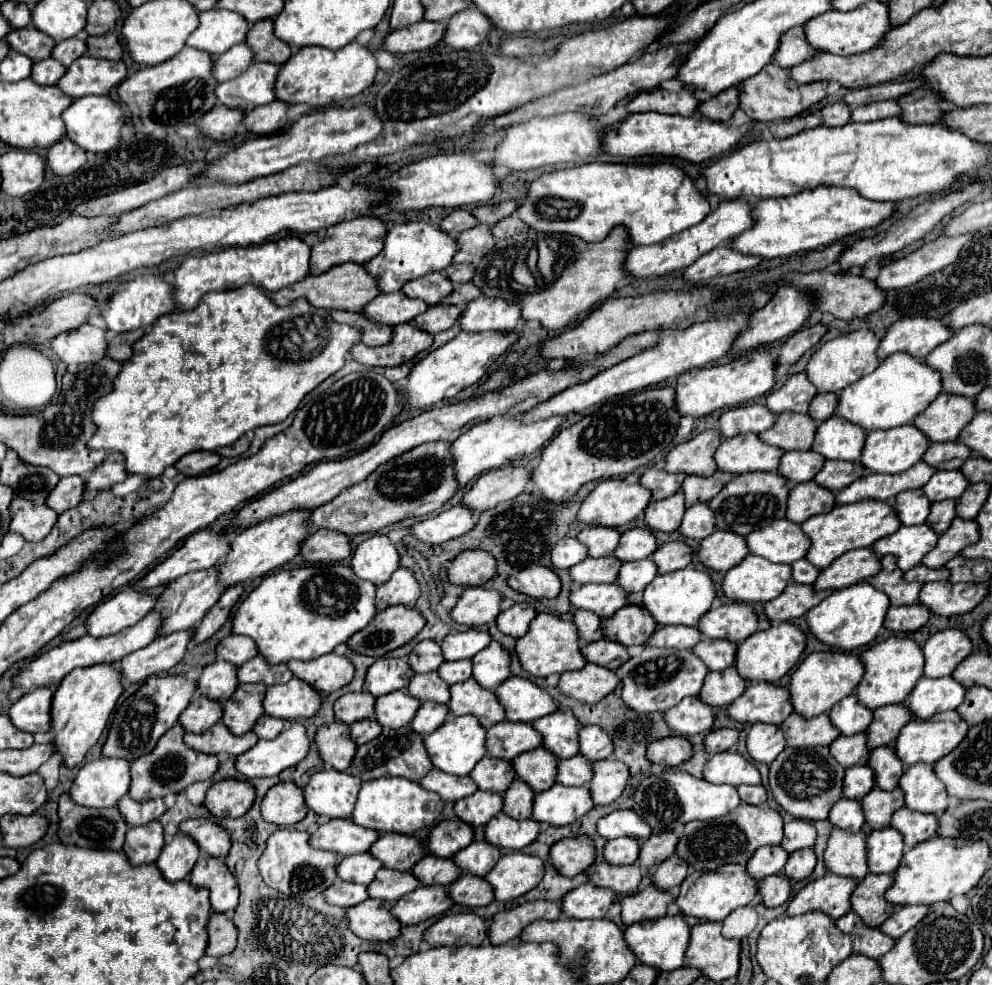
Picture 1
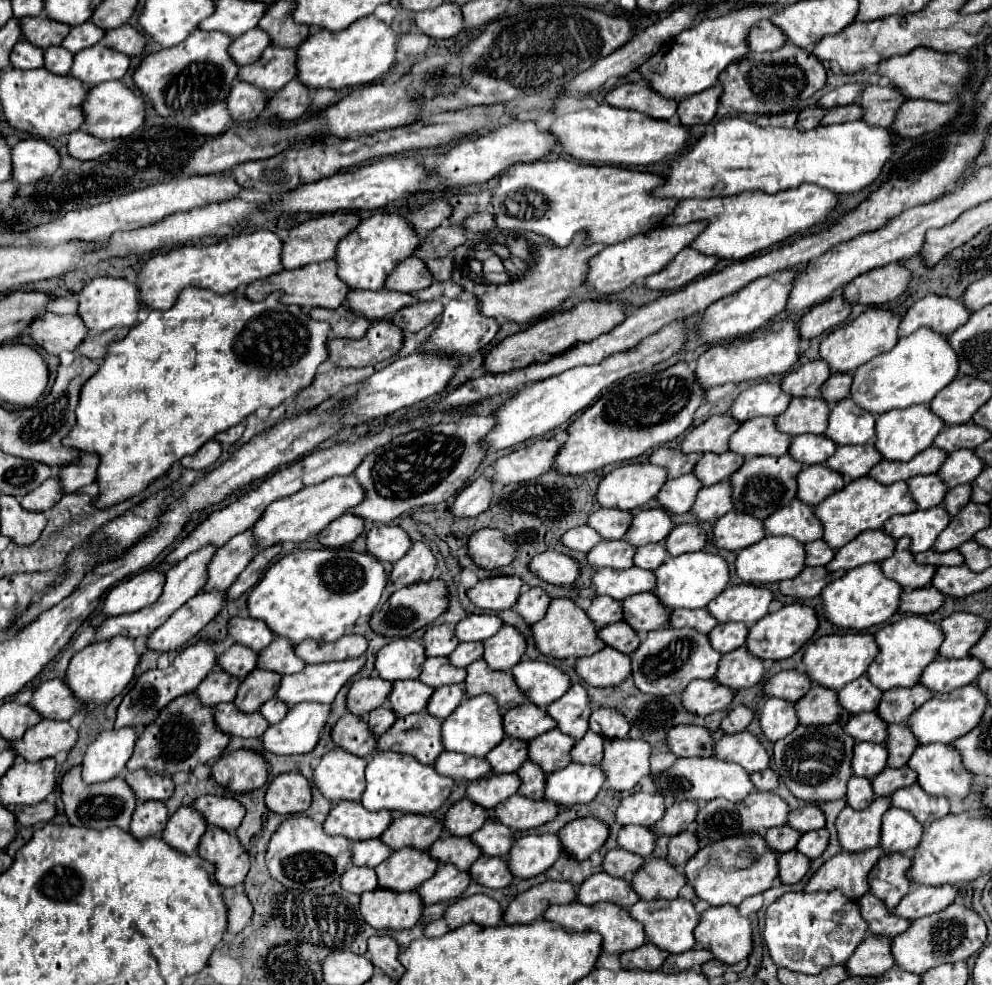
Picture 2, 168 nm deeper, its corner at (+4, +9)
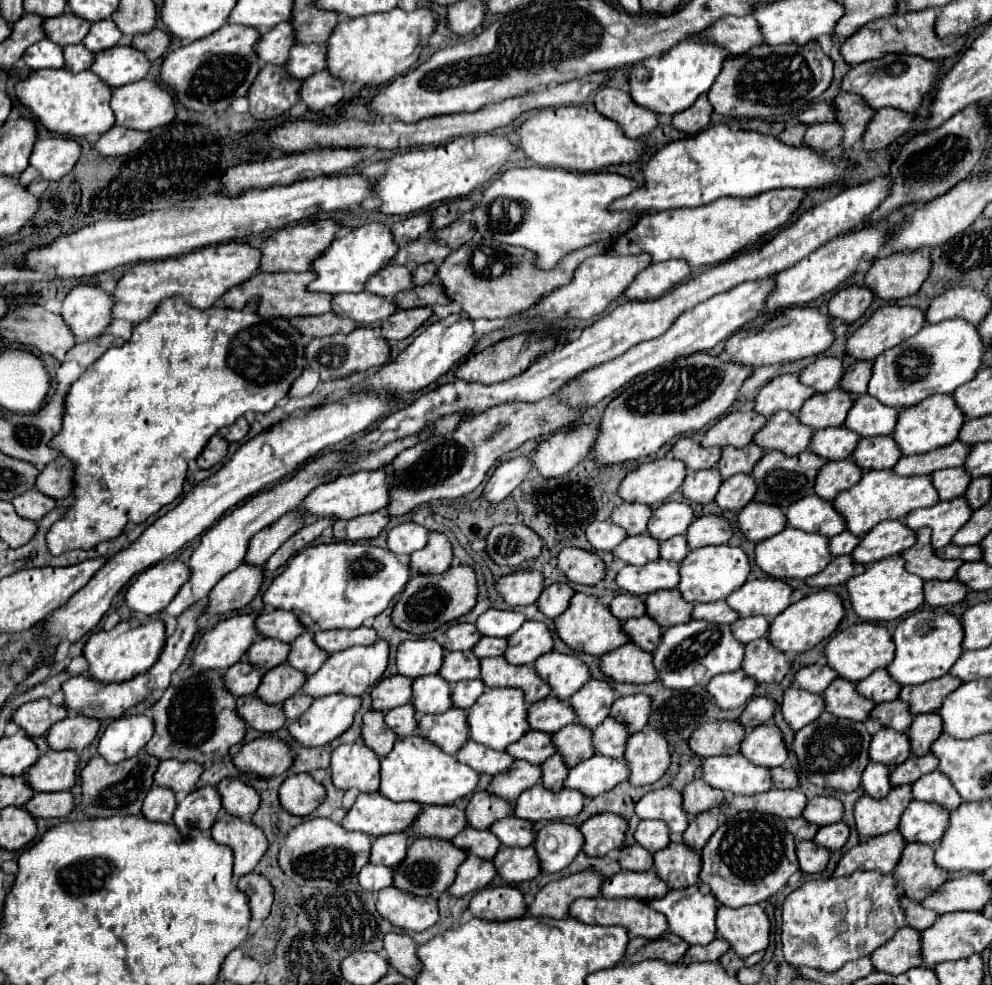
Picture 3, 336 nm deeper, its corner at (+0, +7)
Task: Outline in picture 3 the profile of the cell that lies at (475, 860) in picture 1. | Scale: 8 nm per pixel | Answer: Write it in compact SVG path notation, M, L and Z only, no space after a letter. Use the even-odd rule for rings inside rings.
M510 815L510 817L504 817L502 821L496 821L490 829L494 831L494 835L500 837L502 845L506 845L506 847L528 847L536 839L534 823L518 819L516 815Z

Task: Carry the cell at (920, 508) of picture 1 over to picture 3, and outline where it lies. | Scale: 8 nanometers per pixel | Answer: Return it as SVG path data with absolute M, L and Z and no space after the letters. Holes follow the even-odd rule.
M964 467L954 469L942 469L932 475L932 481L938 489L938 495L942 501L950 501L954 497L962 497L972 481L970 473Z

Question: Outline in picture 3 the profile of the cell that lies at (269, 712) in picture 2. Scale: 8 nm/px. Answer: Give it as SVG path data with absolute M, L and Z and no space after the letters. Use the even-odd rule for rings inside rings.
M296 693L294 697L284 701L284 713L288 719L298 719L302 713L306 713L306 709L312 705L314 697L308 697L304 693Z

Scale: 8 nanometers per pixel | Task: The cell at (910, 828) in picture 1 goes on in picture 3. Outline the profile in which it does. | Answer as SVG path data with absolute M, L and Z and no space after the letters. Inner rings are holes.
M938 769L922 775L912 785L912 793L916 801L936 801L946 809L956 809L962 803L962 797L958 795L958 791L954 791L952 781Z

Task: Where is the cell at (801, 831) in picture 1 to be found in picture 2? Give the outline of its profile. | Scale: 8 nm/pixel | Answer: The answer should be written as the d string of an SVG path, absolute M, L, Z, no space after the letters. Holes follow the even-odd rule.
M806 805L802 809L794 809L788 815L788 825L800 833L808 833L814 829L822 829L824 827L824 815L818 807L814 805Z

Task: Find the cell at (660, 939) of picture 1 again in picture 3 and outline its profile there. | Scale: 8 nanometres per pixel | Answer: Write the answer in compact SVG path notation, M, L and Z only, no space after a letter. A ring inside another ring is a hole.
M698 885L692 887L684 887L684 889L672 889L666 897L662 899L654 899L650 901L650 905L666 915L670 931L684 937L684 941L688 941L690 945L708 945L710 941L716 939L716 897L712 893L702 893L698 889Z

